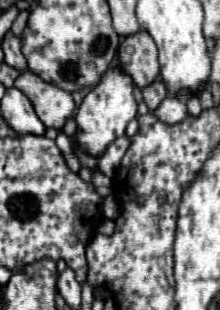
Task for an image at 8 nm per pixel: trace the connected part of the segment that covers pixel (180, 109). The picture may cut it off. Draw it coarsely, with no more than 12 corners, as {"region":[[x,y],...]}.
{"region":[[168,96],[154,114],[166,124],[186,118],[184,102]]}

